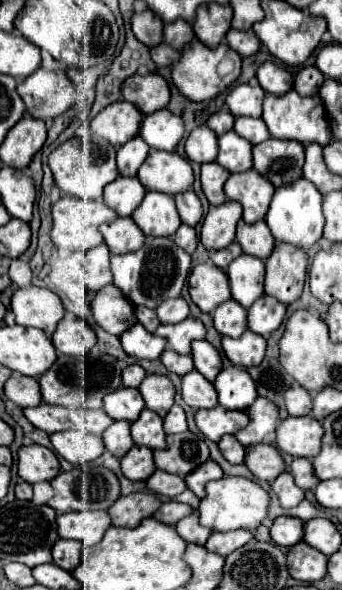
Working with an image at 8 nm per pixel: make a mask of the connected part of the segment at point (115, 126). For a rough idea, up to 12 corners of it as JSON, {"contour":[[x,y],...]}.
{"contour":[[131,102],[105,106],[93,134],[123,146],[139,132],[143,114]]}

